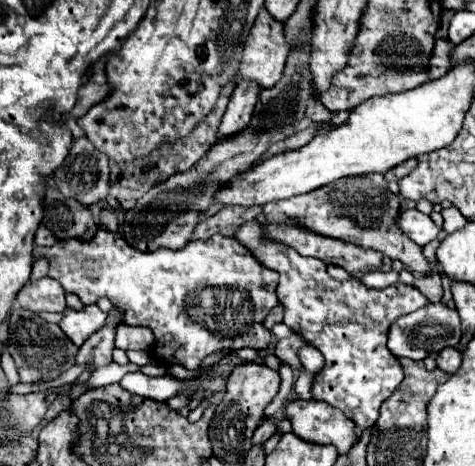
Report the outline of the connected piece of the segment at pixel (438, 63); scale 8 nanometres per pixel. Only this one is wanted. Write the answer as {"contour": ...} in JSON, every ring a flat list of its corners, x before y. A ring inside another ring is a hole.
{"contour":[[437,40,435,42,431,62,429,62,429,78,439,78,439,76,445,76,449,72,453,48,455,48,455,44,449,40]]}

